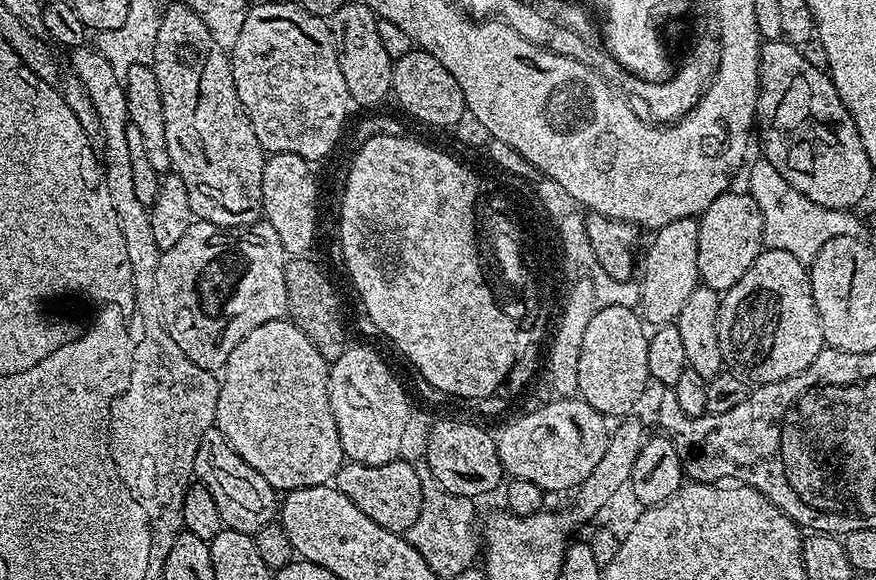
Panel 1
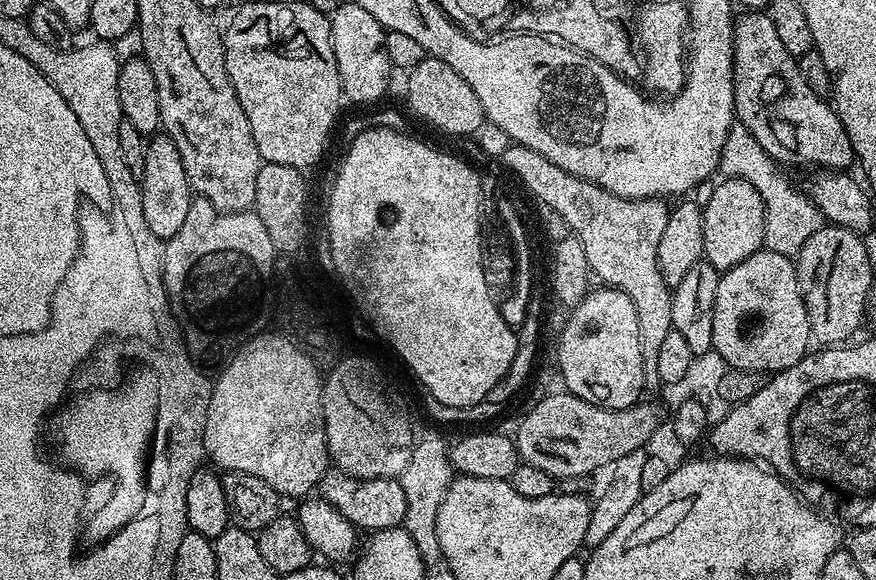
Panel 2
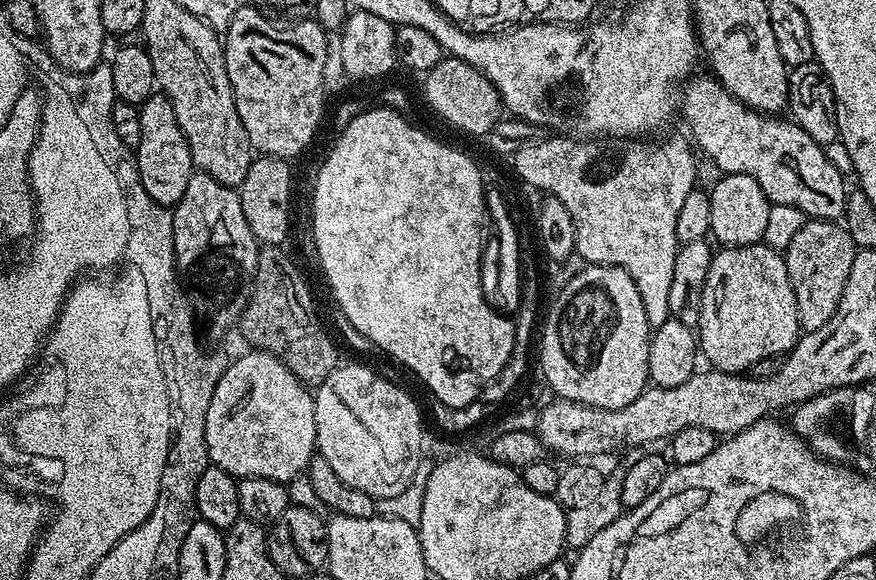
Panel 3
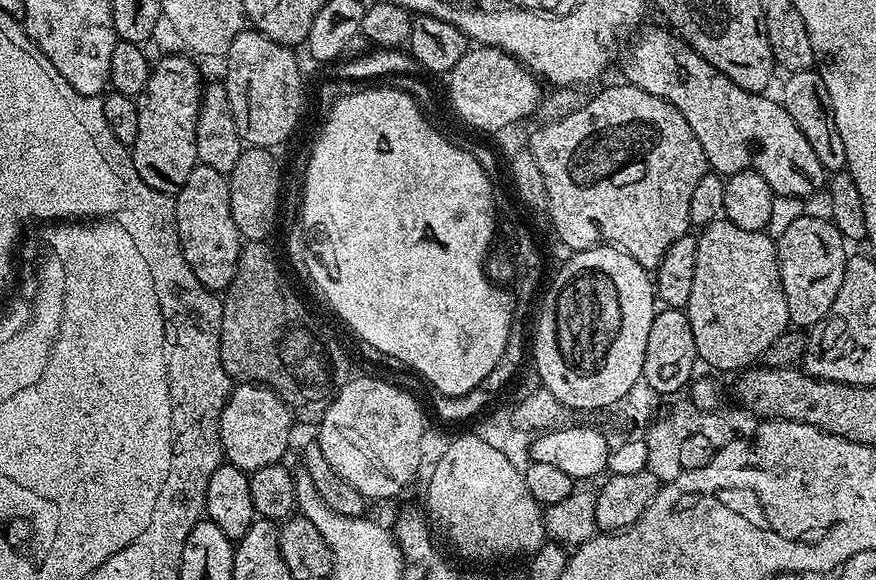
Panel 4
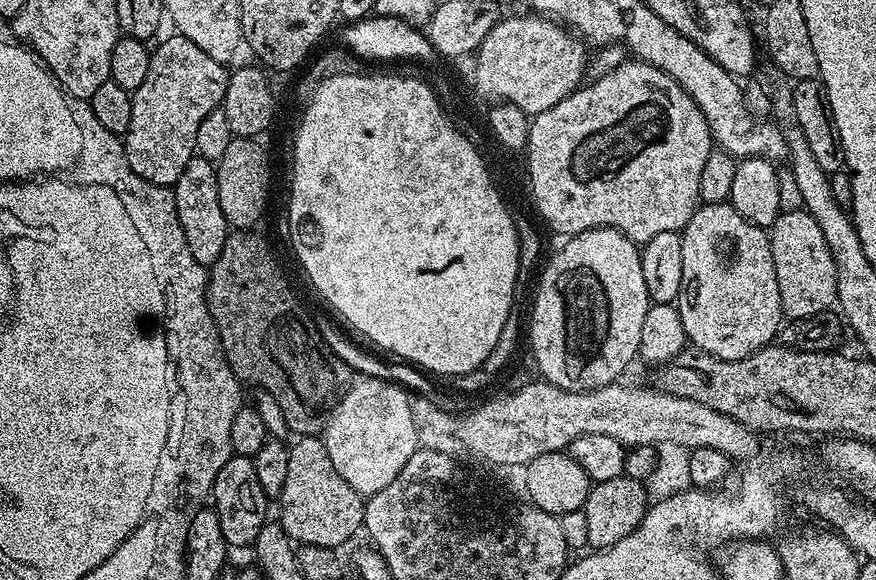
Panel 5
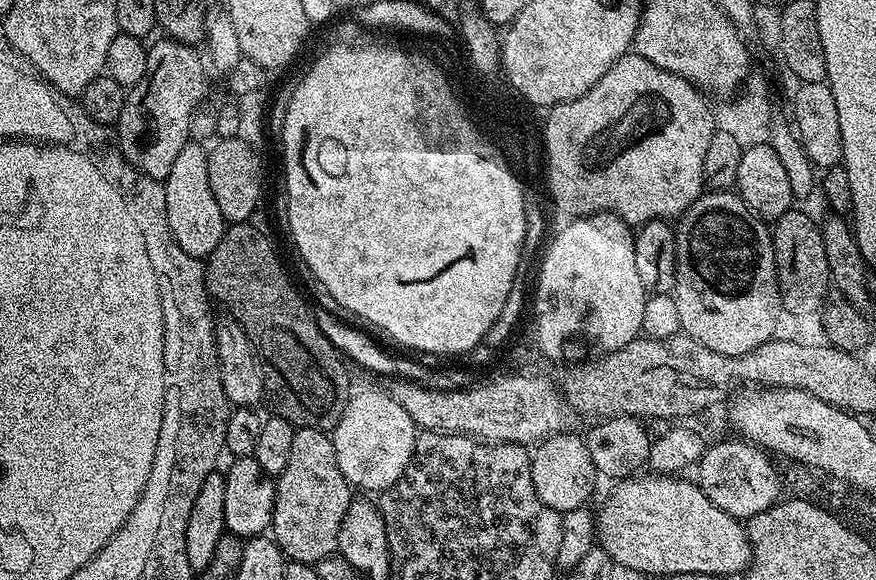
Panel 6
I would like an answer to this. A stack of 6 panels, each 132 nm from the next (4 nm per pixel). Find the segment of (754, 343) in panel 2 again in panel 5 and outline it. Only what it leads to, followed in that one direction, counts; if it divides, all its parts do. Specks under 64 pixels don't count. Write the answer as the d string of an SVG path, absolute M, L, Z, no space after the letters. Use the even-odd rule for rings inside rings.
M701 203L697 207L696 213L690 218L688 225L682 230L680 241L682 242L682 286L675 305L678 314L682 314L682 326L688 335L687 343L693 349L717 356L719 360L741 360L754 354L760 348L769 347L777 339L782 327L782 313L780 311L780 295L778 294L778 278L774 274L774 258L770 250L768 232L754 226L754 222L746 222L746 218L742 218L742 214L738 214L738 210L734 210L731 203Z

